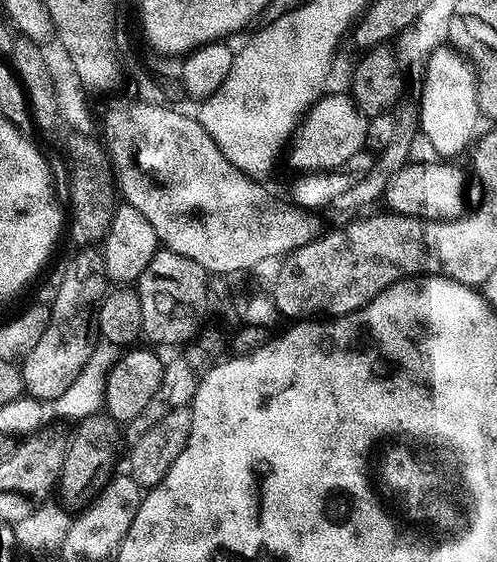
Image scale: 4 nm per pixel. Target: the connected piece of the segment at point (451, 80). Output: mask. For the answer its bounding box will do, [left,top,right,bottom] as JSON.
[420,43,481,159]

